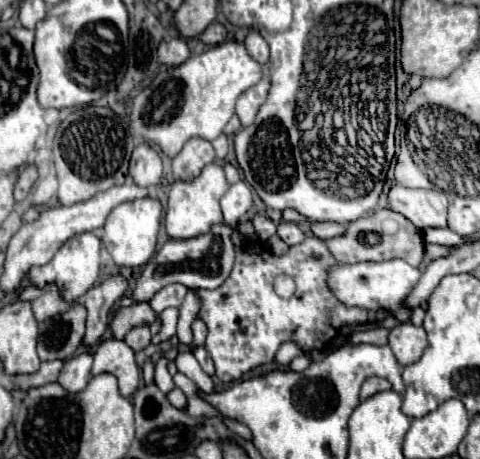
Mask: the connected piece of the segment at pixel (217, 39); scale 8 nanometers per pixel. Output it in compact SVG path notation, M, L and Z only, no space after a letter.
M214 22L214 24L210 24L210 26L208 26L208 28L202 32L200 40L202 40L204 44L208 44L208 46L216 46L216 44L222 44L222 42L226 40L226 28L224 28L222 24Z

